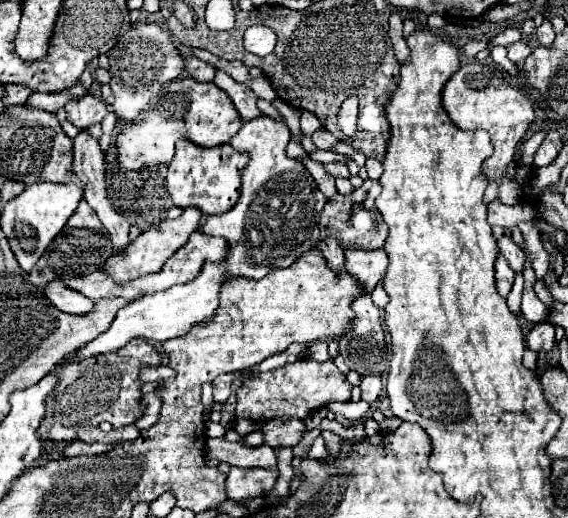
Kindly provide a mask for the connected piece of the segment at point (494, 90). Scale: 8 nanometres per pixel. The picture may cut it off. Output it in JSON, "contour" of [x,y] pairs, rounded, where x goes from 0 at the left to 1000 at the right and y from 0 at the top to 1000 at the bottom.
{"contour":[[[819,122],[780,168],[776,180],[780,210],[787,214],[790,230],[815,253],[854,249],[864,264],[868,299],[850,311],[850,334],[857,349],[871,349],[879,357],[875,384],[886,396],[907,396],[917,384],[917,361],[907,357],[893,342],[893,322],[903,311],[907,284],[931,249],[931,237],[942,230],[938,199],[910,172],[903,172],[893,156],[871,153],[850,122]]]}

